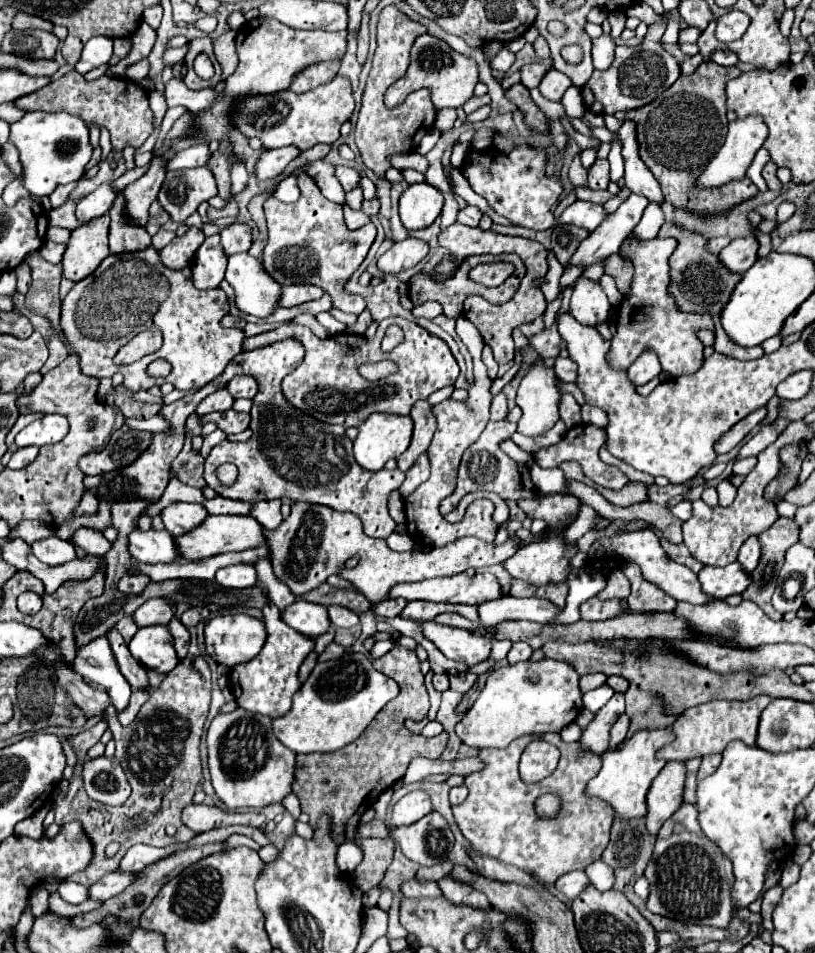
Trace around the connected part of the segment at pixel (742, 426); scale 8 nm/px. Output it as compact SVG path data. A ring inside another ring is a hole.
M766 407L754 411L754 413L750 413L746 419L738 421L734 427L730 427L726 433L722 433L722 437L714 443L714 451L716 451L716 453L728 453L730 449L734 449L734 447L746 437L746 433L748 433L758 421L762 421L764 417L766 417Z

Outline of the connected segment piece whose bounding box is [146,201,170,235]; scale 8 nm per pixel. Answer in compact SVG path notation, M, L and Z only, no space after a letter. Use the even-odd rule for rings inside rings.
M154 201L154 203L150 205L150 217L148 217L148 223L146 223L148 235L154 235L168 219L170 219L170 215L160 207L160 203Z

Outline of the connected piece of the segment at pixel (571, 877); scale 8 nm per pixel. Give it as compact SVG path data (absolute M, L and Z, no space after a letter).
M570 871L570 873L562 875L562 877L554 883L554 887L556 887L560 893L564 893L570 901L574 901L588 883L590 883L590 879L586 877L584 871Z

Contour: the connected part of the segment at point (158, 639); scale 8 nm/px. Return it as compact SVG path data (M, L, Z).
M164 625L138 629L138 633L128 643L128 649L138 663L158 673L168 673L178 663L174 643L170 639L170 631Z

